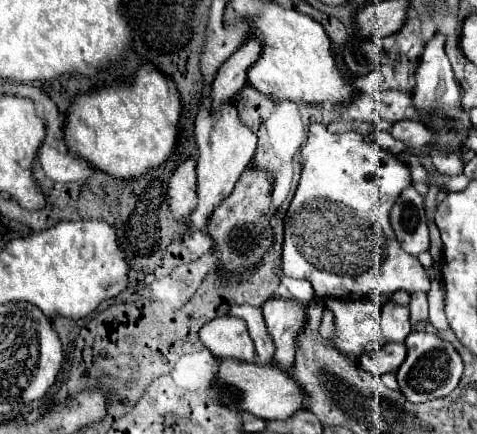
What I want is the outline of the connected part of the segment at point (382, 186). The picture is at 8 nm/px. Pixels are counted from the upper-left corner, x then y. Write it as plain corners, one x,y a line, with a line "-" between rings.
313,123
309,137
301,147
301,179
293,203
285,213
283,239
283,273
295,279
305,279
313,285
321,299
367,299
373,293
393,295
395,291
429,291
431,279
417,257
405,253
395,239
389,223
391,205
399,193
411,183
407,165
395,155
375,147
365,135
329,133
325,125

